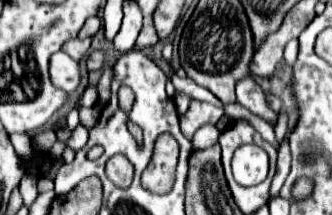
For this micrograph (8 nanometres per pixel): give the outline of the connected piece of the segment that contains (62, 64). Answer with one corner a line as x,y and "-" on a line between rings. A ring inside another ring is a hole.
56,51
50,57
50,77
56,87
72,93
80,85
80,63
64,51

